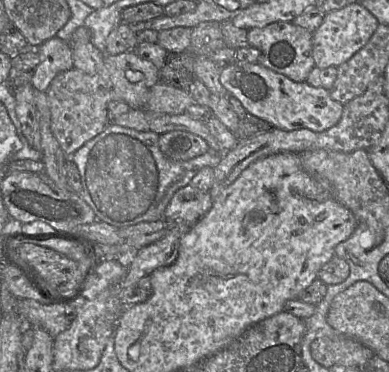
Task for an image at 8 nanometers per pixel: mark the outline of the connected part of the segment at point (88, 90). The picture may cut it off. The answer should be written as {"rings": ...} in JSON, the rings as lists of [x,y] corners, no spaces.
{"rings":[[[134,51],[118,55],[105,54],[102,68],[95,74],[75,68],[59,73],[45,93],[51,111],[50,129],[67,158],[109,125],[109,102],[123,101],[131,109],[143,109],[150,89],[158,82],[159,69],[152,62],[138,57]]]}

